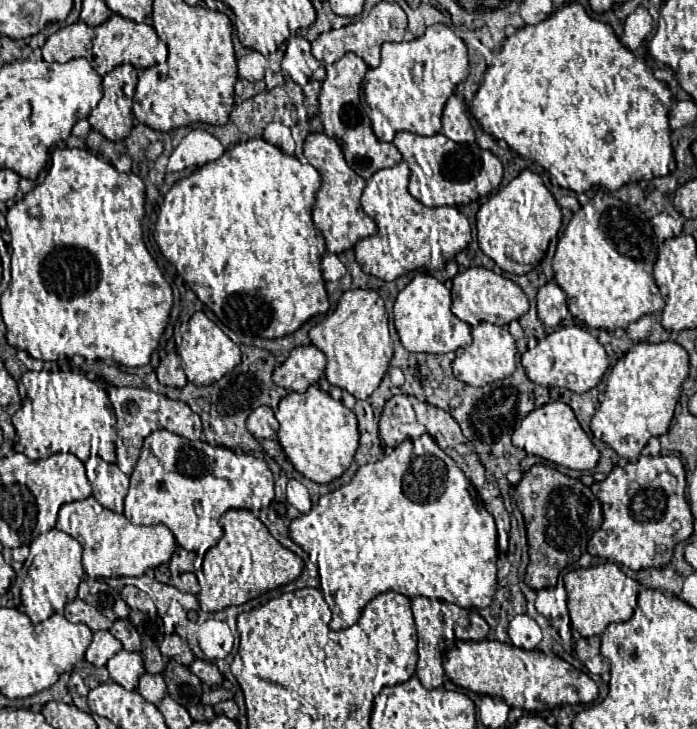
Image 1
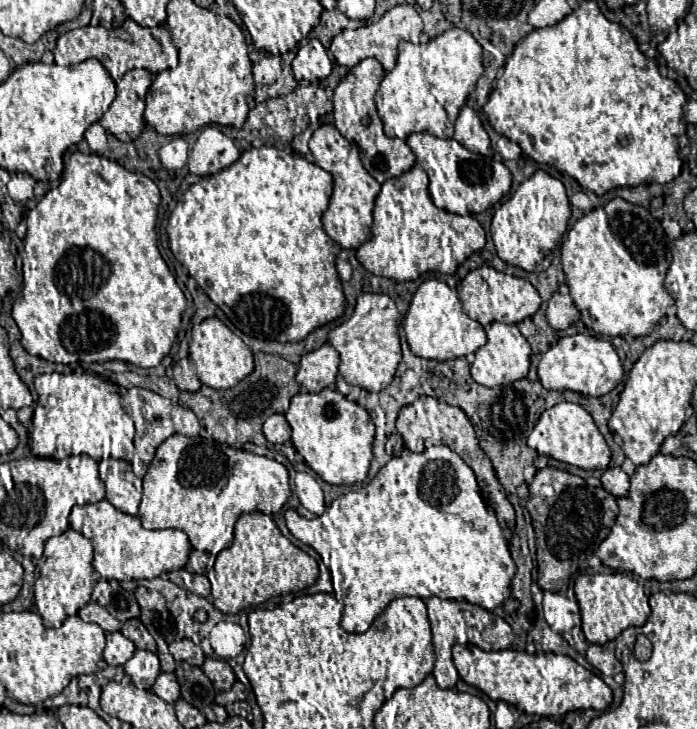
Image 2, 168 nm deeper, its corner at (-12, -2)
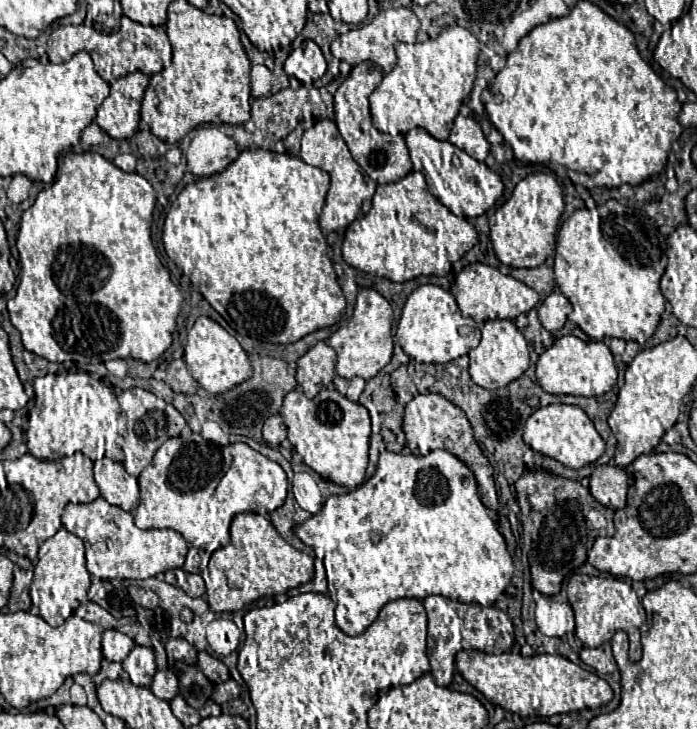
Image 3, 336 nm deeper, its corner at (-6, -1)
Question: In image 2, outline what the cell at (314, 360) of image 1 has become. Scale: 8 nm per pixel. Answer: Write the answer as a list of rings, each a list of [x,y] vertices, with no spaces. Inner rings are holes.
[[[324,344],[318,350],[312,350],[302,356],[296,382],[308,392],[320,392],[334,384],[338,364],[340,364],[338,352],[330,344]]]

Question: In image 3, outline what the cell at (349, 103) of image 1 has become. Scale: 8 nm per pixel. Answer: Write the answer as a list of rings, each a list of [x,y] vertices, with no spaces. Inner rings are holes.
[[[362,61],[360,65],[352,67],[350,75],[344,79],[344,83],[334,93],[334,113],[336,113],[334,121],[352,157],[370,175],[370,179],[374,179],[376,183],[392,183],[412,171],[412,161],[410,161],[404,135],[384,135],[372,125],[368,97],[380,85],[382,77],[384,77],[382,67],[378,67],[372,61]]]

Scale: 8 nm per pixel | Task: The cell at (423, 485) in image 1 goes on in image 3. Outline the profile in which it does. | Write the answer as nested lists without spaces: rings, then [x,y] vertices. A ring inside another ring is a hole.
[[[404,449],[400,453],[390,453],[384,451],[380,455],[376,473],[364,481],[358,489],[344,493],[344,495],[332,495],[326,499],[324,507],[320,509],[320,513],[316,513],[314,517],[310,517],[308,521],[304,521],[302,525],[294,525],[294,535],[308,547],[312,547],[315,557],[322,560],[324,569],[326,569],[326,579],[329,597],[336,603],[335,621],[336,625],[346,633],[346,635],[360,635],[368,629],[368,625],[378,617],[378,611],[394,599],[400,597],[416,597],[416,599],[424,599],[428,595],[442,595],[448,597],[452,601],[462,601],[462,603],[478,603],[482,607],[490,607],[494,605],[496,597],[508,587],[512,573],[514,573],[514,565],[512,565],[512,557],[506,551],[506,542],[504,537],[500,535],[496,523],[492,521],[492,517],[488,515],[488,509],[482,505],[480,497],[478,497],[478,487],[476,487],[476,479],[472,475],[472,471],[452,453],[448,451],[430,451],[428,455],[412,454],[408,449]]]

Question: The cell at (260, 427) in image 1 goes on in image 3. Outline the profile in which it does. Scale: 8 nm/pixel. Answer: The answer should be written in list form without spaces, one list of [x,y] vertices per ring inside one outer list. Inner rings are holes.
[[[272,415],[270,419],[266,419],[266,423],[262,427],[262,433],[264,433],[264,441],[270,447],[278,447],[286,439],[286,425],[284,425],[282,417],[280,415]]]

